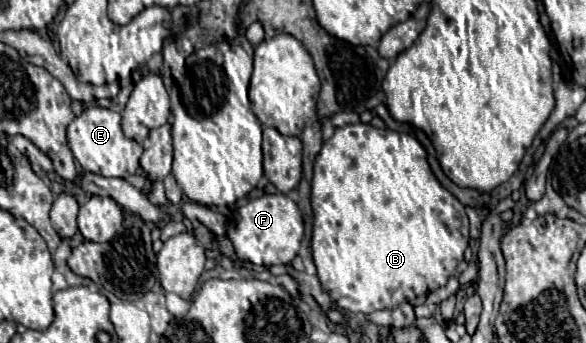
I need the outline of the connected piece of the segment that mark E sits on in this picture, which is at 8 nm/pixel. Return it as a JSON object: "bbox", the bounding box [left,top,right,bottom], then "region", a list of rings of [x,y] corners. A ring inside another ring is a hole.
{"bbox":[67,106,143,178],"region":[[[89,106],[83,110],[81,116],[77,116],[69,128],[67,128],[67,144],[75,156],[75,160],[81,164],[85,172],[101,174],[101,176],[115,176],[115,178],[127,178],[135,174],[139,168],[139,158],[143,148],[135,142],[123,136],[121,132],[121,116],[109,108],[101,106]]]}

